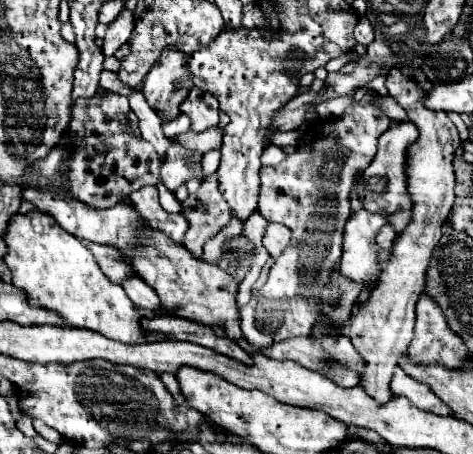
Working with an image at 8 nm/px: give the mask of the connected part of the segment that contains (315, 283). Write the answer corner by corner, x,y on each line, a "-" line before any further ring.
366,91
360,101
352,101
352,105
340,117
320,119
304,129
298,139
296,151
288,155
282,163
274,167
262,165
260,169
260,197
258,197
258,211
266,221
276,221
286,225
292,231
290,245
284,253
274,261
266,285
252,295
248,305
240,307
240,329
244,337
256,347
268,347
272,343
284,341
288,337
308,337
312,335
312,327
316,325
318,309
322,305
322,289
328,285
330,277
328,271
340,261
342,255
342,233
346,225
346,217
350,217
350,191
360,175
372,161
376,153
378,137
390,127
390,119
378,109
374,103
376,91

